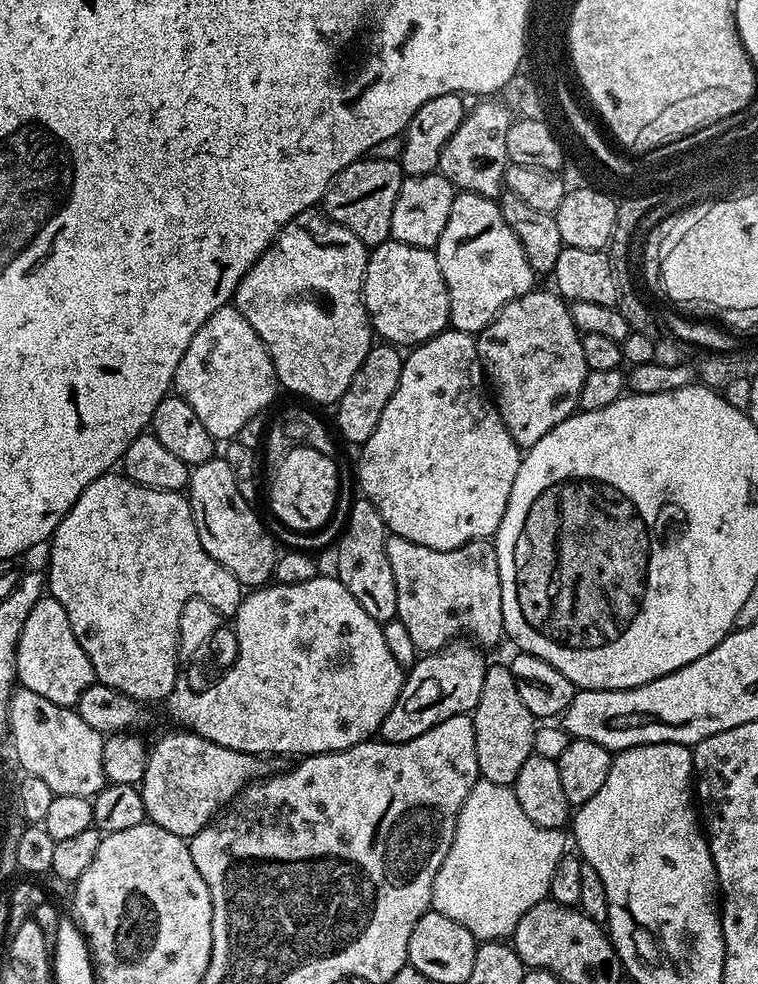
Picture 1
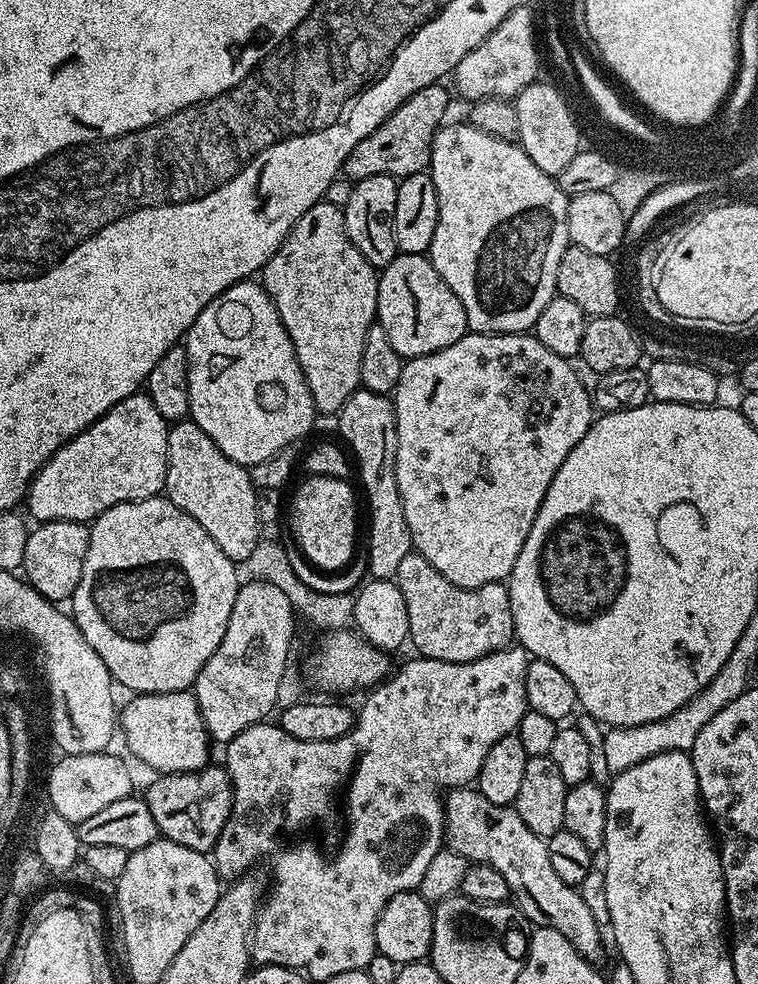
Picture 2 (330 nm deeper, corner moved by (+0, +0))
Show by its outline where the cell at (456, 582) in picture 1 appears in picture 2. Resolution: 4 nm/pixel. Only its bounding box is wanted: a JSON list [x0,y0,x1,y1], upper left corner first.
[394,550,516,662]

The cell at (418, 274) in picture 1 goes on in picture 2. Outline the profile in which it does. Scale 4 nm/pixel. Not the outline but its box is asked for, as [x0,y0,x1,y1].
[376,252,470,358]

